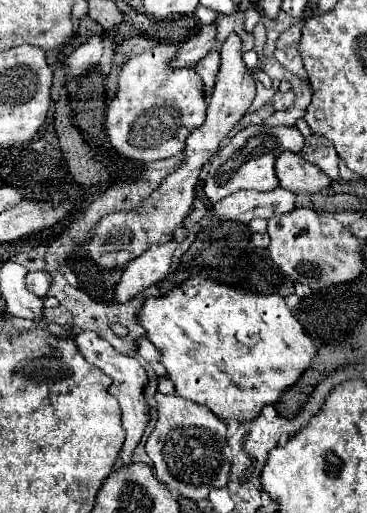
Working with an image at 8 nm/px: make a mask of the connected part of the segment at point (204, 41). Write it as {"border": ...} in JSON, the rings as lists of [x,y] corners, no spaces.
{"border":[[[204,26],[196,36],[192,36],[188,42],[182,42],[180,50],[176,52],[174,60],[170,60],[170,68],[184,68],[184,66],[194,66],[198,60],[202,60],[208,50],[214,46],[214,36],[216,36],[216,26]]]}

